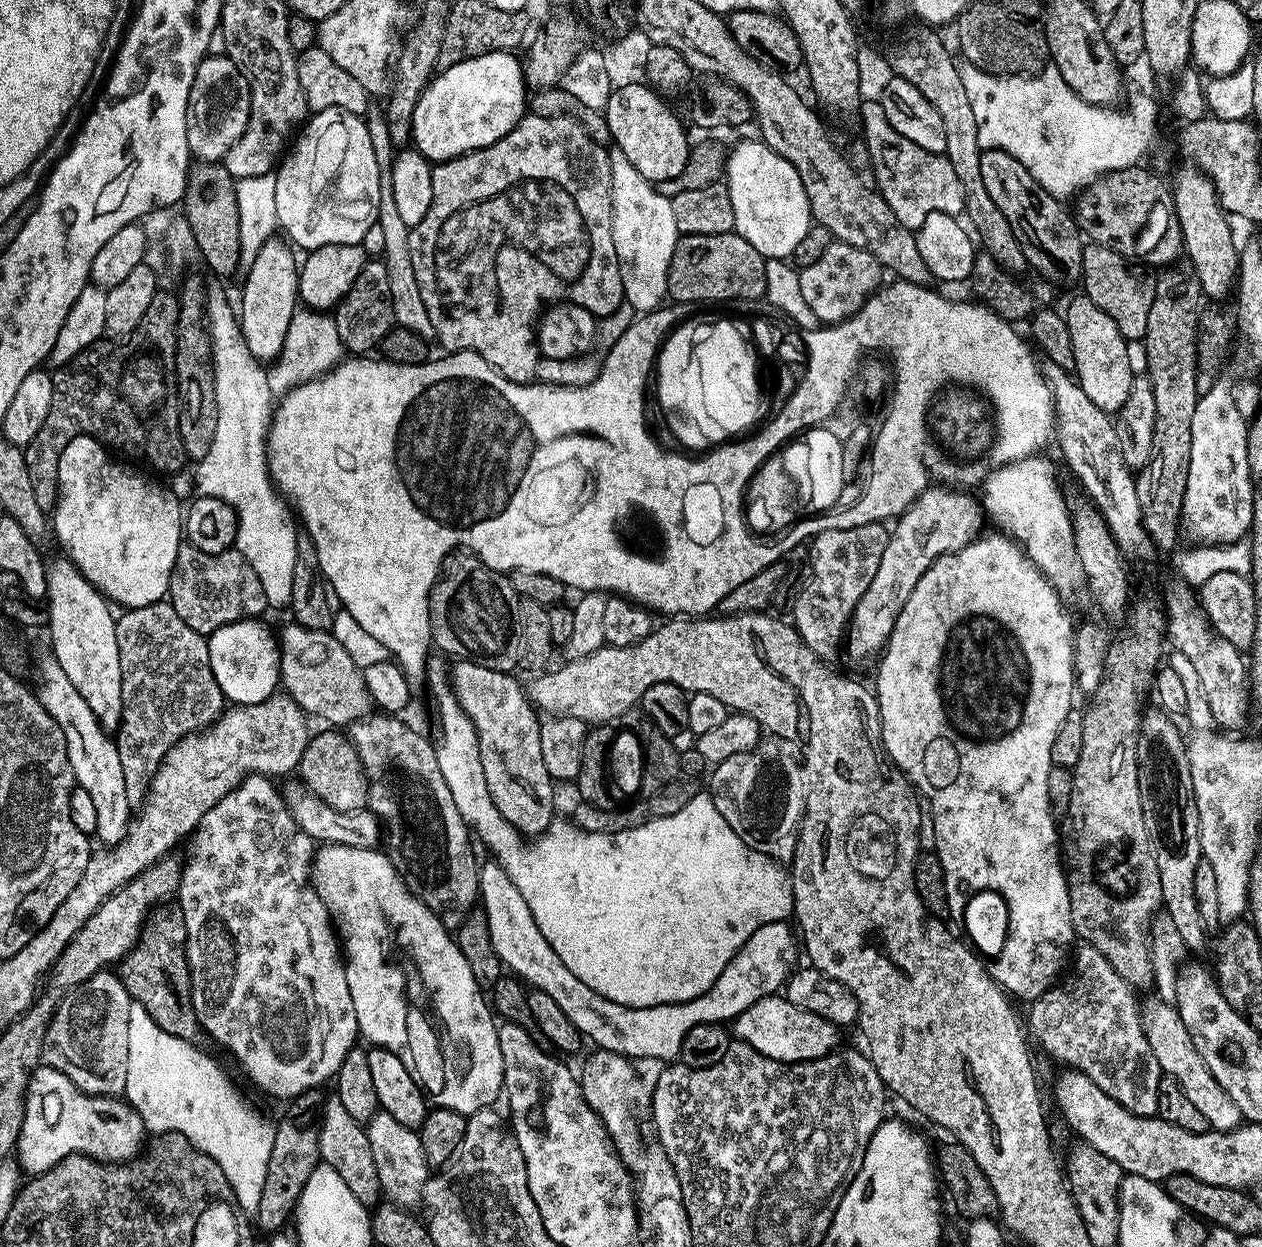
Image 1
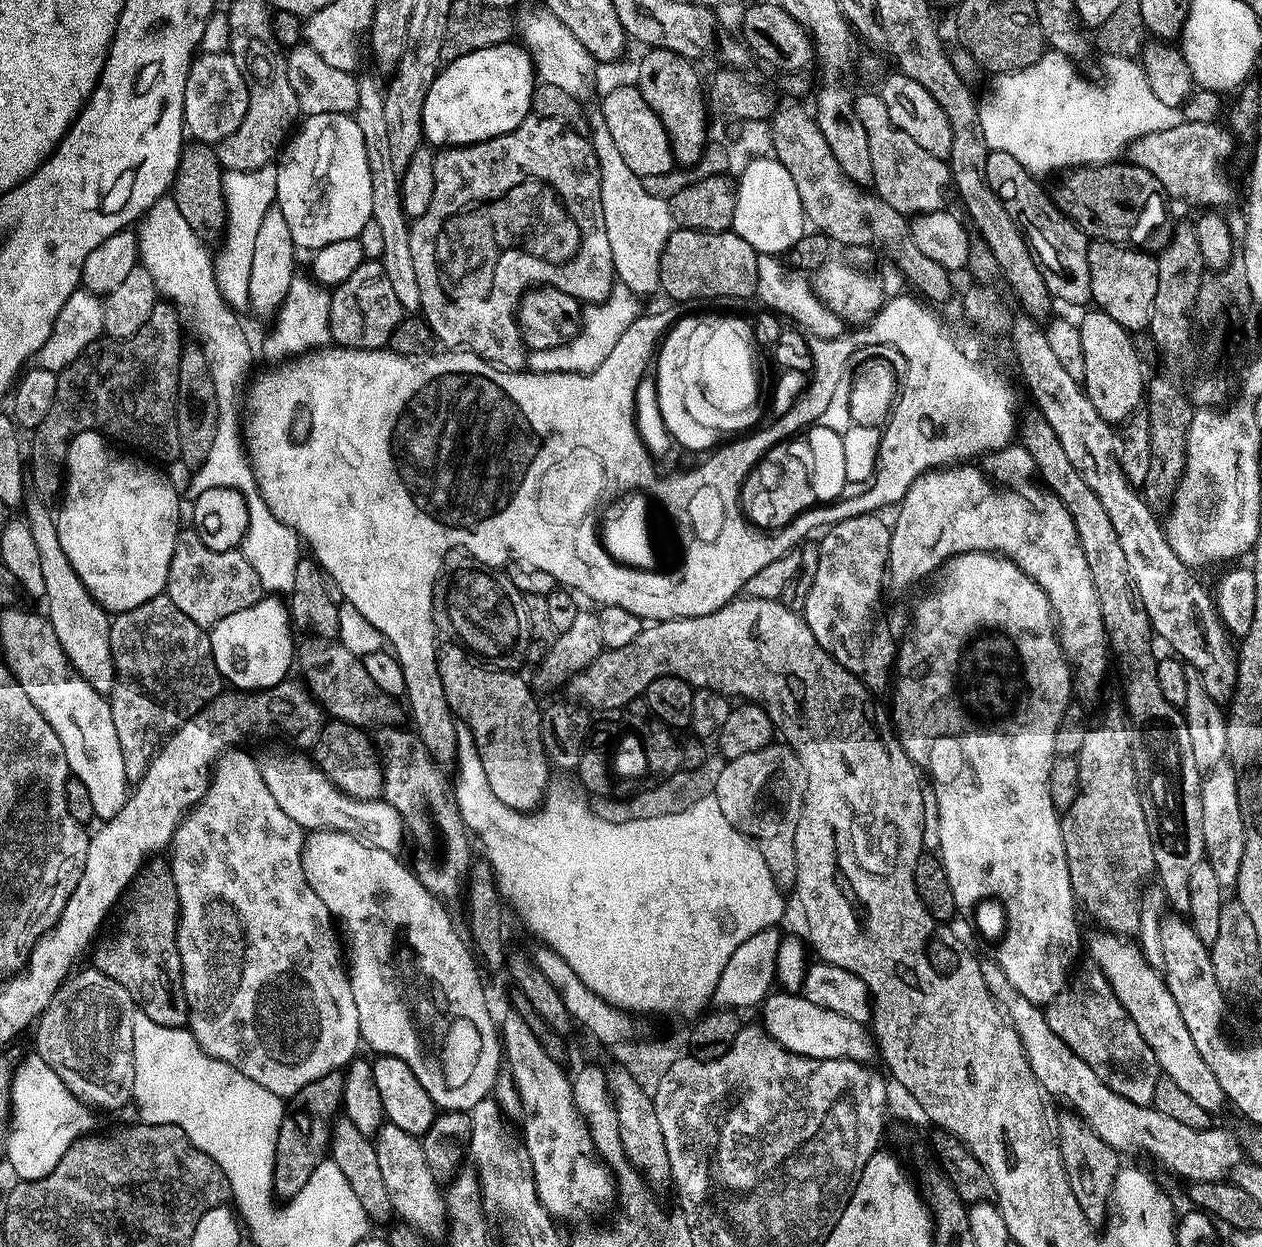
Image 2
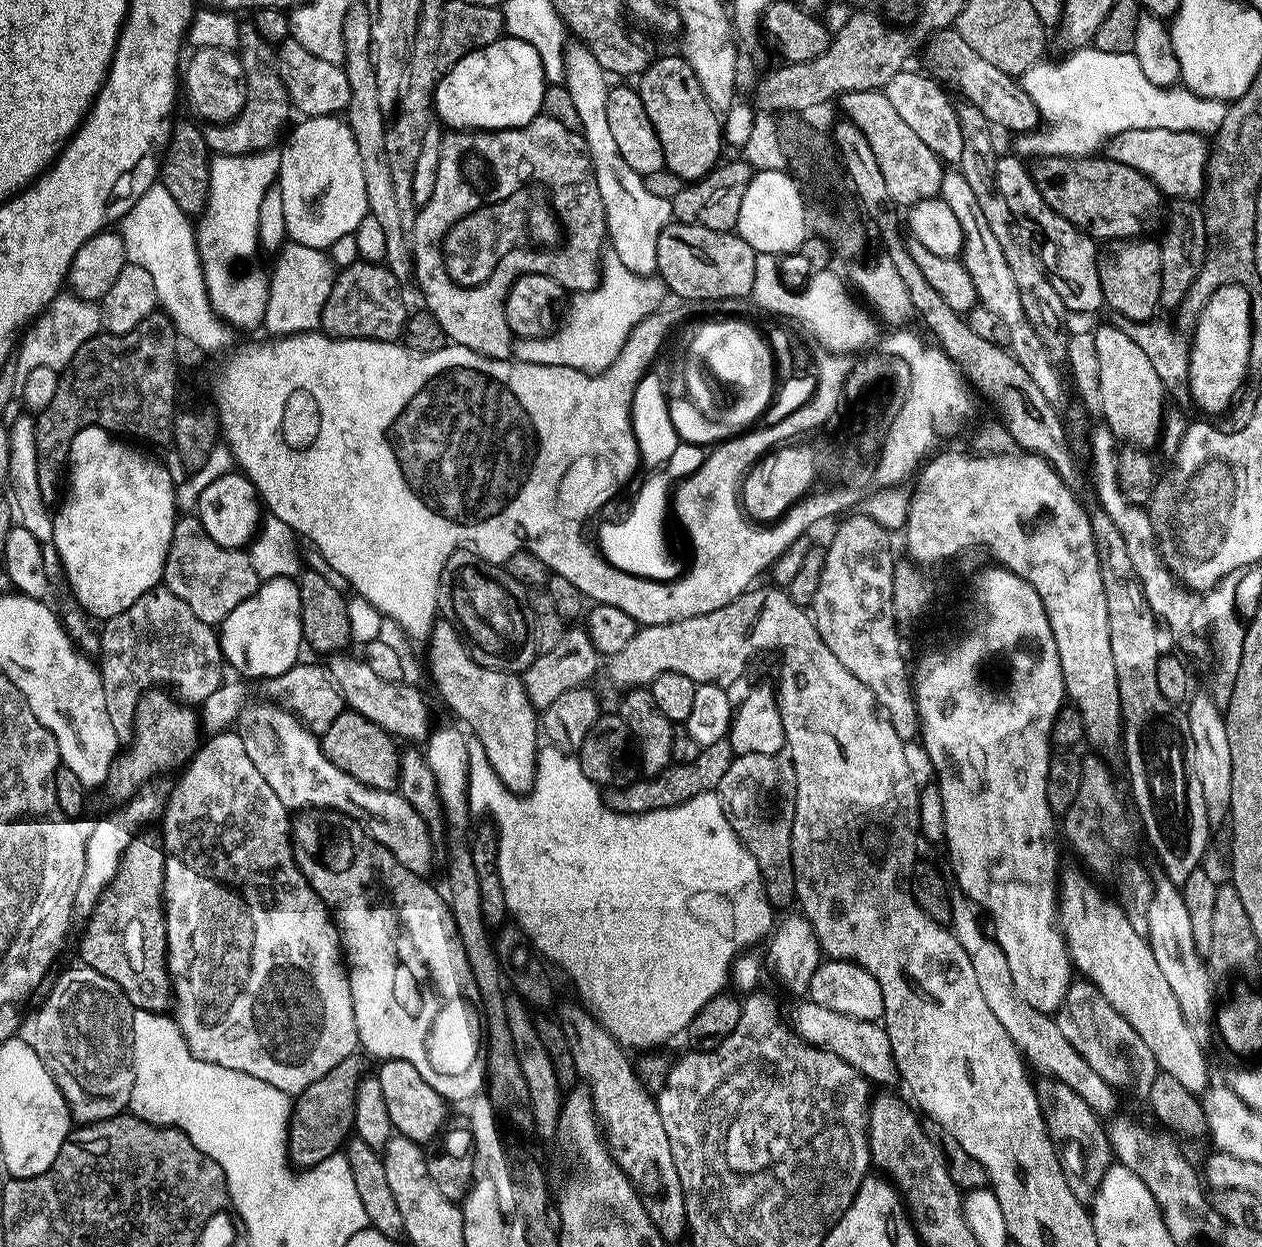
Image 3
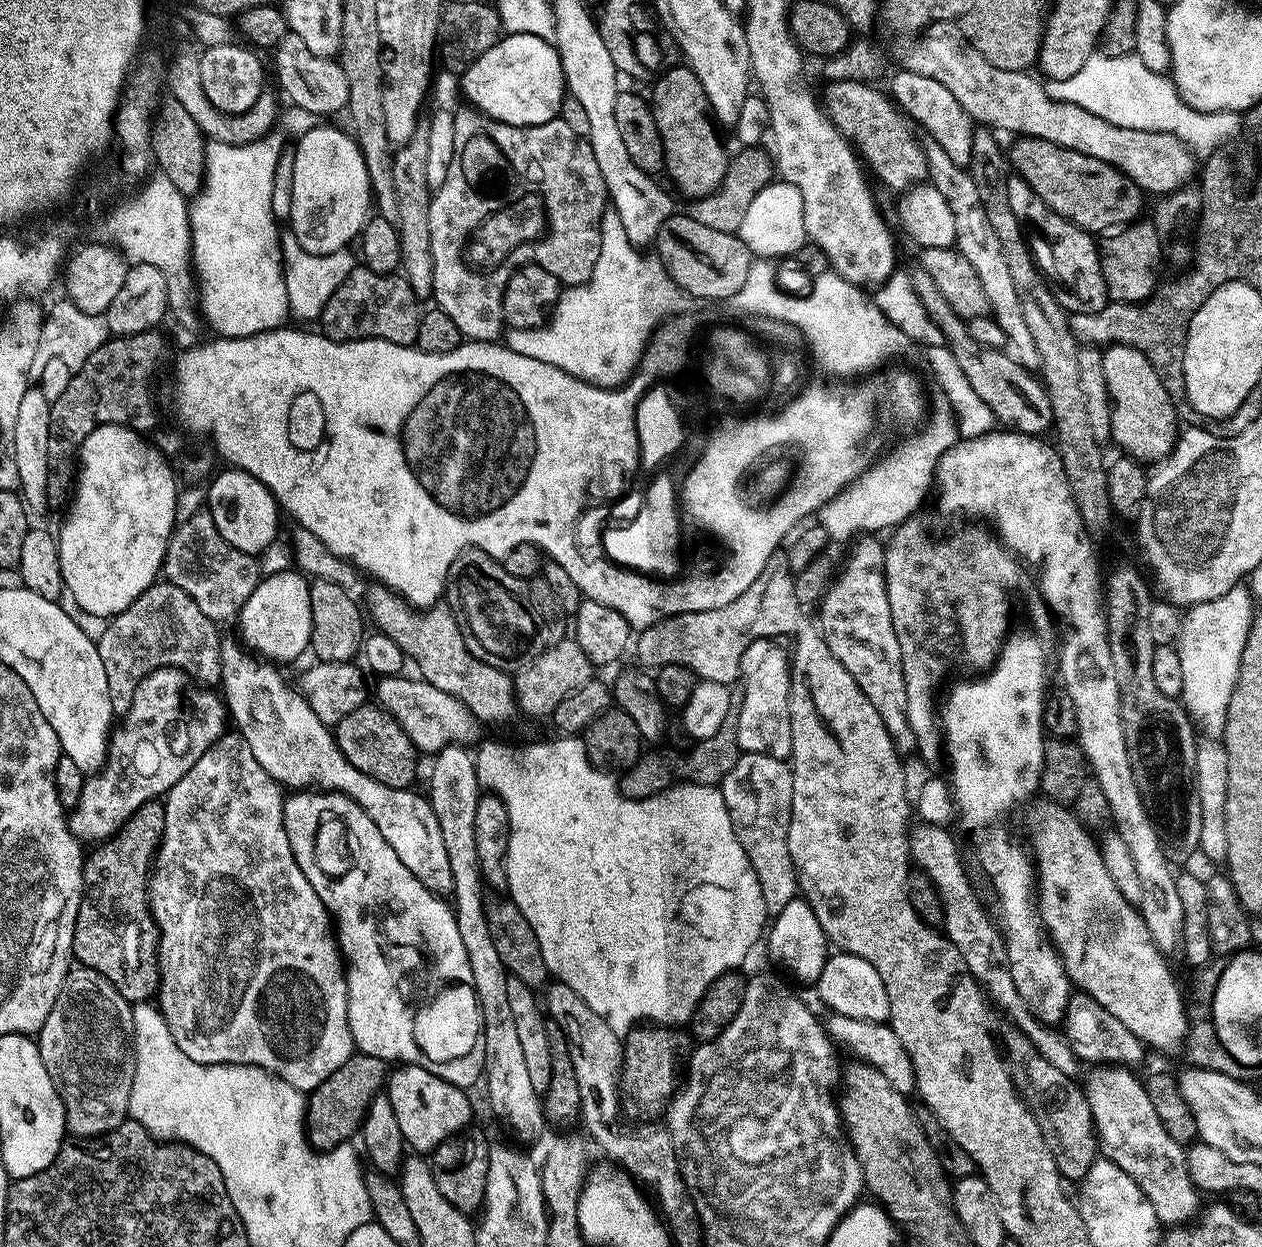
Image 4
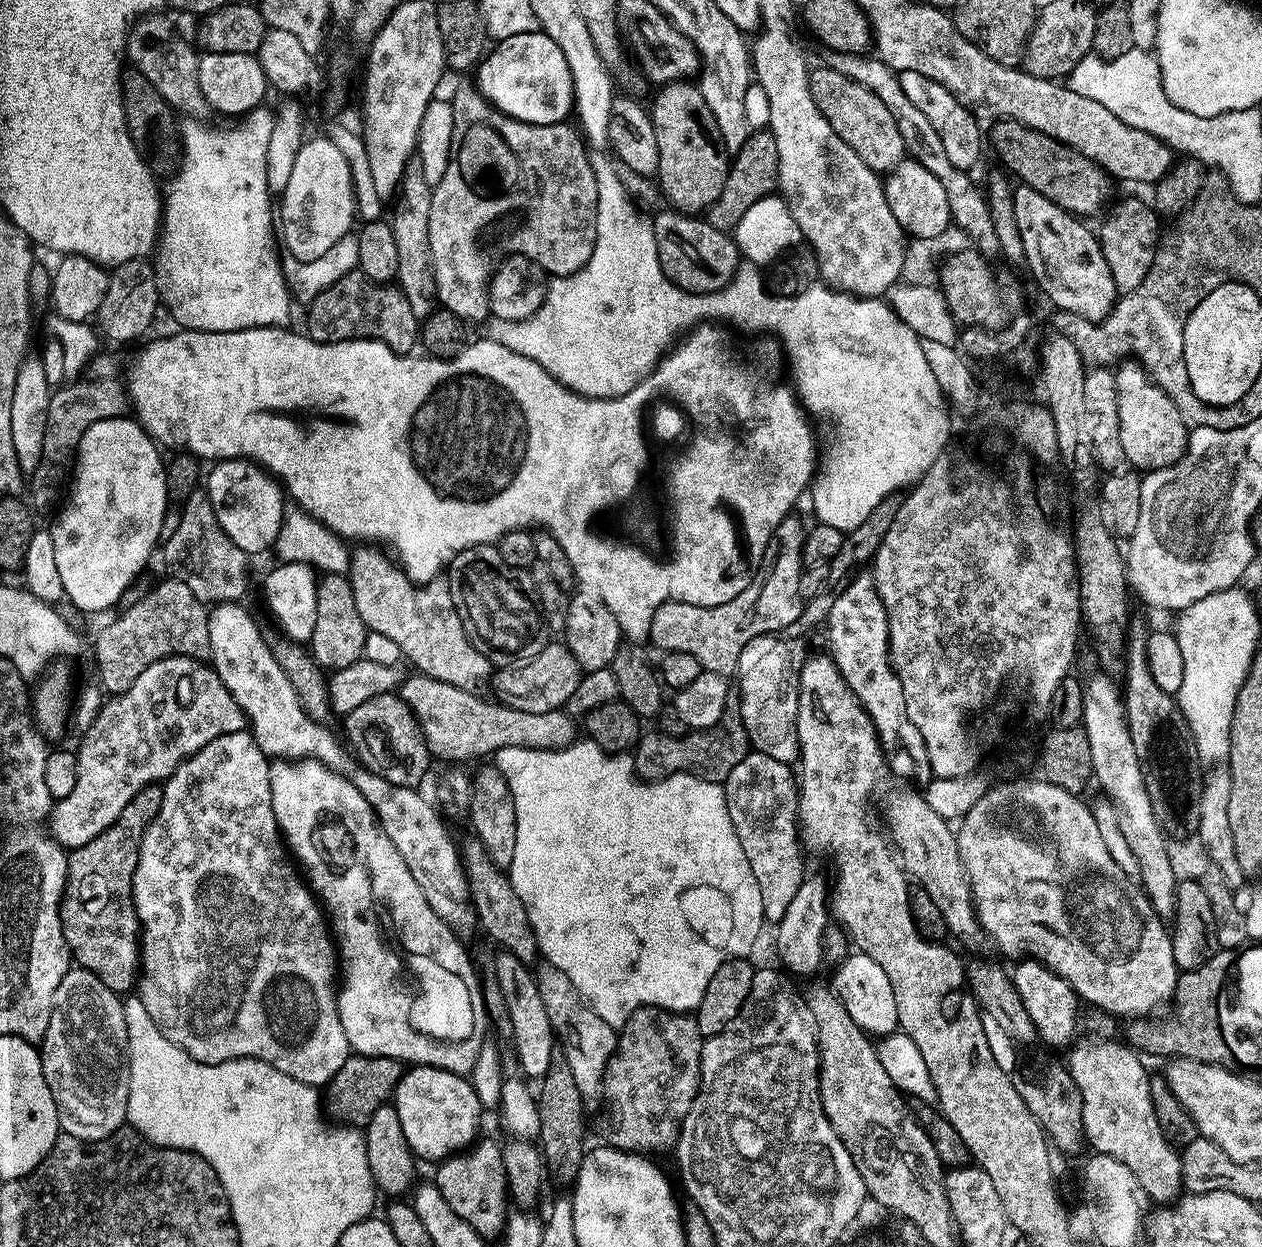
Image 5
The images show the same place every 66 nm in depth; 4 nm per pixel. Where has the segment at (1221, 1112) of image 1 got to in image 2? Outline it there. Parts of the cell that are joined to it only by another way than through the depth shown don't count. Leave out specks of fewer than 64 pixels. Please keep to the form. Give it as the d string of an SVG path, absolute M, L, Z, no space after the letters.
M1096 930L1086 940L1086 948L1087 944L1088 952L1092 955L1091 963L1110 982L1116 997L1130 1014L1134 1026L1138 1026L1138 1034L1142 1034L1142 1038L1146 1038L1146 1046L1154 1050L1161 1073L1169 1076L1196 1105L1202 1106L1202 1110L1219 1114L1226 1108L1222 1086L1218 1086L1218 1078L1214 1078L1214 1073L1210 1066L1206 1066L1202 1054L1198 1054L1190 1038L1190 1030L1186 1030L1186 1022L1182 1022L1182 1010L1178 1010L1174 994L1170 994L1163 975L1148 964L1139 943L1133 942L1127 935Z

